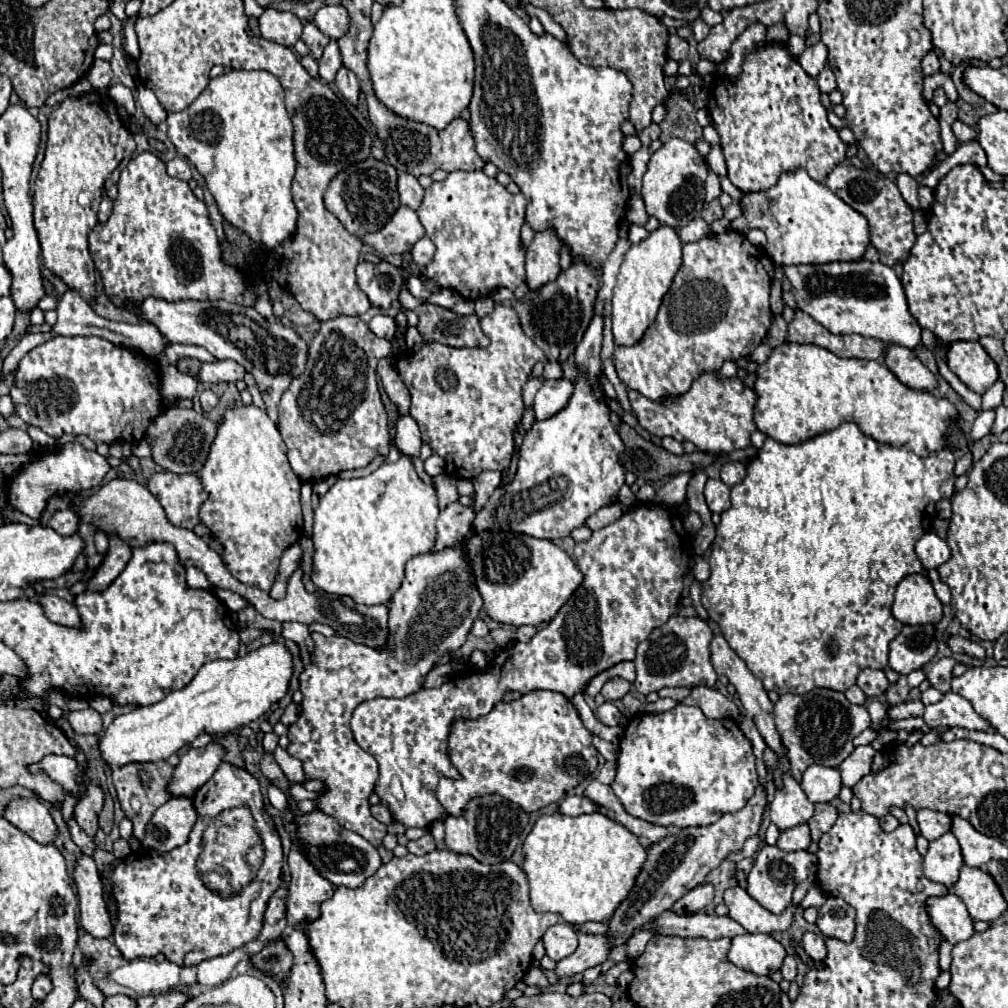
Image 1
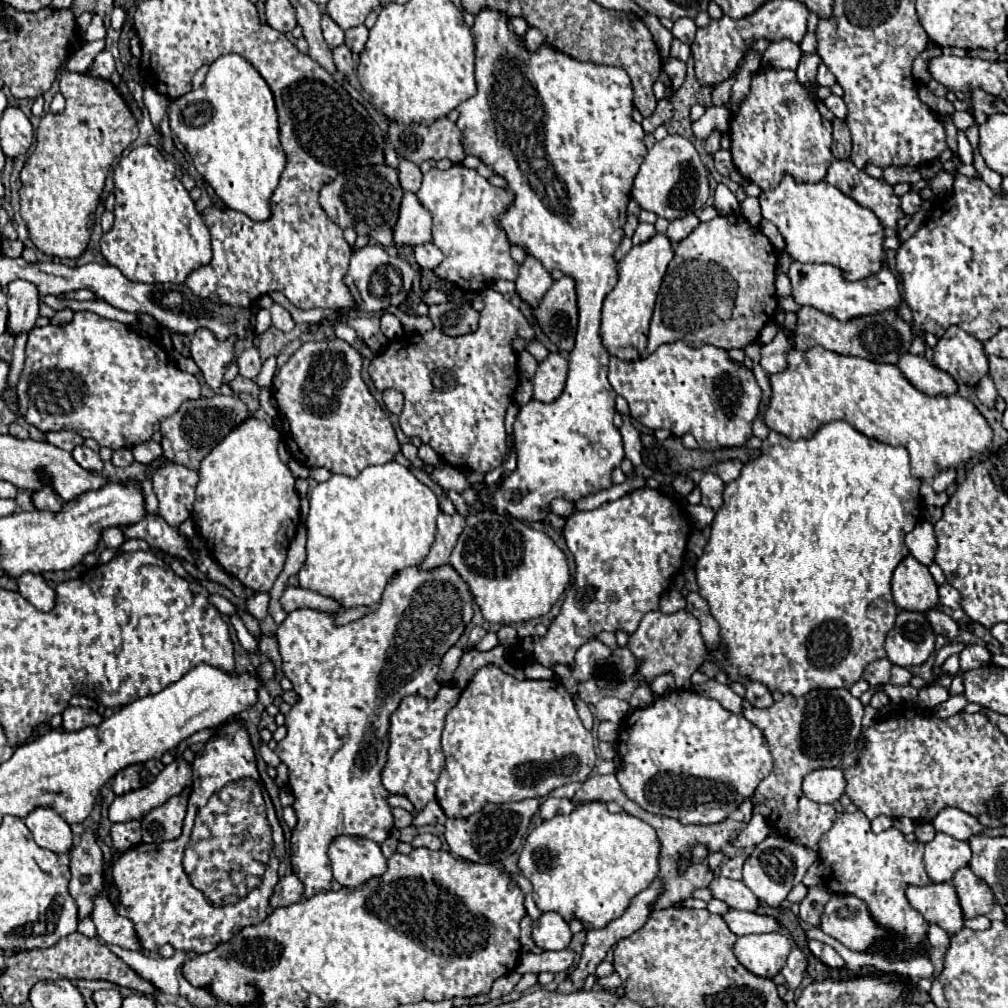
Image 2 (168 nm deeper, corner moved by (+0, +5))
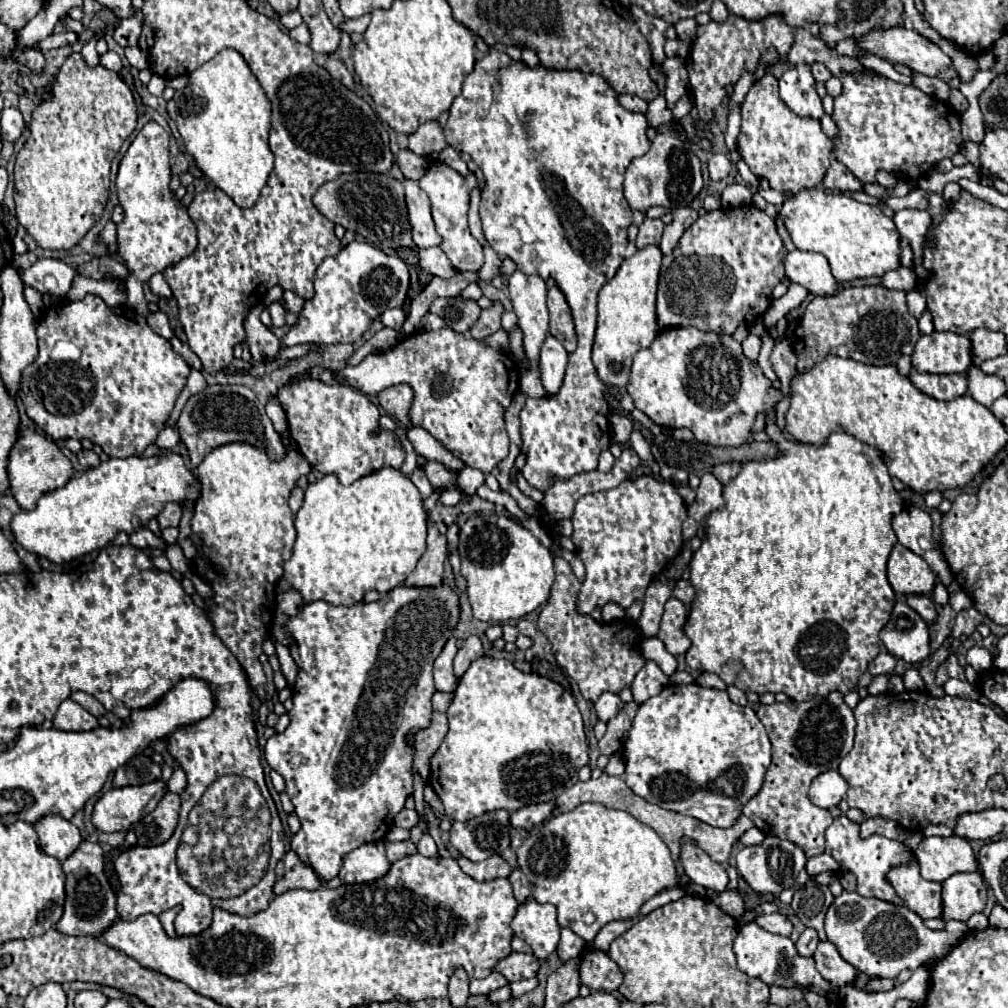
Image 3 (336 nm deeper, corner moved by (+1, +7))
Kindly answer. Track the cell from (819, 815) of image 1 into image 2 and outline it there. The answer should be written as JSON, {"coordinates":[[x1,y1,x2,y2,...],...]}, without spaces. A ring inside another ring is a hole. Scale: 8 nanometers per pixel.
{"coordinates":[[830,689,810,691,802,697,784,695,782,701,774,703,768,709,754,709,746,703,744,717,764,731,764,737,768,739,770,751,774,757,774,769,770,771,770,775,766,779,760,781,760,785,756,787,756,791,752,795,752,813,760,813,766,819,768,827,778,829,776,833,782,835,784,839,790,839,796,845,818,851,818,841,832,827,832,823,836,819,836,811,832,805,820,805,820,803,814,803,808,797,804,797,802,779,810,771,816,771,822,767,842,767,842,759,856,751,856,741,858,741,860,729,862,729,862,725,860,725,862,715,864,715,864,705,860,703,860,699,852,697,848,689,834,689,834,693]]}

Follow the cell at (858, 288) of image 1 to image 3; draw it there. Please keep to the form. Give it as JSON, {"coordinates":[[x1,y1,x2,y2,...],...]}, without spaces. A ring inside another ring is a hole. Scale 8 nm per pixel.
{"coordinates":[[791,251,785,257,785,275,791,283,803,285,813,295,837,295,839,281,831,275,823,255,811,251]]}

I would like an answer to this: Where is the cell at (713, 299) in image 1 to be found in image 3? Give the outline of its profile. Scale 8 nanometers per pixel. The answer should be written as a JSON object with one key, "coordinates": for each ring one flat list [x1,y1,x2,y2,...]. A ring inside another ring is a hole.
{"coordinates":[[755,205,705,213,685,231,675,251,663,257,657,291,659,331,697,327,733,335,739,325,751,325,765,315,773,287,785,279,783,253,775,223]]}

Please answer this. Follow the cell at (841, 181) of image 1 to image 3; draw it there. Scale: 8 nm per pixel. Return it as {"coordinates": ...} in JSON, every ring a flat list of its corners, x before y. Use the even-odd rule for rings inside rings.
{"coordinates":[[831,159,831,167,823,179,823,187,831,191,863,191,863,183,837,159]]}

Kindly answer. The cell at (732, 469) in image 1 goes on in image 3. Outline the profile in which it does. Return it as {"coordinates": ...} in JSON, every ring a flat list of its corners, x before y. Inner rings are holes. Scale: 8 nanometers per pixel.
{"coordinates":[[719,463,713,467,713,475,723,483,727,485,735,475,739,475,741,471,741,465,739,463]]}

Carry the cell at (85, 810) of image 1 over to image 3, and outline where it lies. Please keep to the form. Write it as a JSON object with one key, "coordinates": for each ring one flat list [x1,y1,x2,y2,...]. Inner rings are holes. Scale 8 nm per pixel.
{"coordinates":[[81,841,77,851,63,861,63,871,67,875,65,883,67,899,63,917,57,923,57,931,65,935,93,935,93,937,101,935,117,919,117,911,115,911,115,893,111,891,111,885,103,871,103,851,99,843]]}

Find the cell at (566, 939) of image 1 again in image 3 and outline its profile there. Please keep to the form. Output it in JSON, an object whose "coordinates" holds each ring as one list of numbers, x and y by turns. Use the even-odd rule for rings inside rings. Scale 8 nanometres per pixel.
{"coordinates":[[531,899,525,905,519,905,517,915,511,923,517,937,527,941,541,961,545,961,559,945,561,927,557,923,555,905,541,905]]}

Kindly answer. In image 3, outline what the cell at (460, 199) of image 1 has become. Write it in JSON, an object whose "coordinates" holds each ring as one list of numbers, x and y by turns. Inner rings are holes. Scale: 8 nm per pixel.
{"coordinates":[[433,163,427,173,423,175,423,179,419,179,419,187,429,195,431,199,431,211,433,211,433,221,437,227,437,233,441,235,441,249,445,251,445,255,449,257,449,261,453,263,453,267,457,271,479,271,483,265,483,249,477,243,477,239,469,233,469,225,467,225,467,211,469,211,469,197,471,191,475,187,481,187,481,183,477,181,475,173,469,175,461,175,455,169,443,165,443,163]]}

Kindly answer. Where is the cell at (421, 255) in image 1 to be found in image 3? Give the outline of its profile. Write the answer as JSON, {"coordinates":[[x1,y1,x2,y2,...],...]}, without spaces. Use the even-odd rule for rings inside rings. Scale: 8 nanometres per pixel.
{"coordinates":[[427,247,419,251,419,265,423,271,441,277,441,279,451,279,457,271,447,259,447,255,441,251,441,247]]}

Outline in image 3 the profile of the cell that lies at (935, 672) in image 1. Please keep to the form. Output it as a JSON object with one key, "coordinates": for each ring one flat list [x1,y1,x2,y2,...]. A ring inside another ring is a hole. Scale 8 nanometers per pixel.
{"coordinates":[[971,647,969,651,967,651,967,663,977,671,977,673,981,673,981,671,987,671,991,665,993,665,993,655,985,649,985,647]]}

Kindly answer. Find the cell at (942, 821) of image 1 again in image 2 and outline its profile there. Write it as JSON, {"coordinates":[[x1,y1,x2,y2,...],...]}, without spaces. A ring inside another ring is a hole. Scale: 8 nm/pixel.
{"coordinates":[[952,807,940,811,938,817,932,821,932,825,936,831,948,833,960,841,968,841,972,835,978,835,986,829,974,815,964,813,960,809,952,809]]}

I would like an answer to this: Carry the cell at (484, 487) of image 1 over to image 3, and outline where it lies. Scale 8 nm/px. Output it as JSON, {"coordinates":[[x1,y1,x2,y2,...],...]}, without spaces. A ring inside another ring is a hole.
{"coordinates":[[477,513,469,517,459,531,459,557,473,615,479,621,521,619,549,599,555,583,551,551,529,529,507,515]]}

